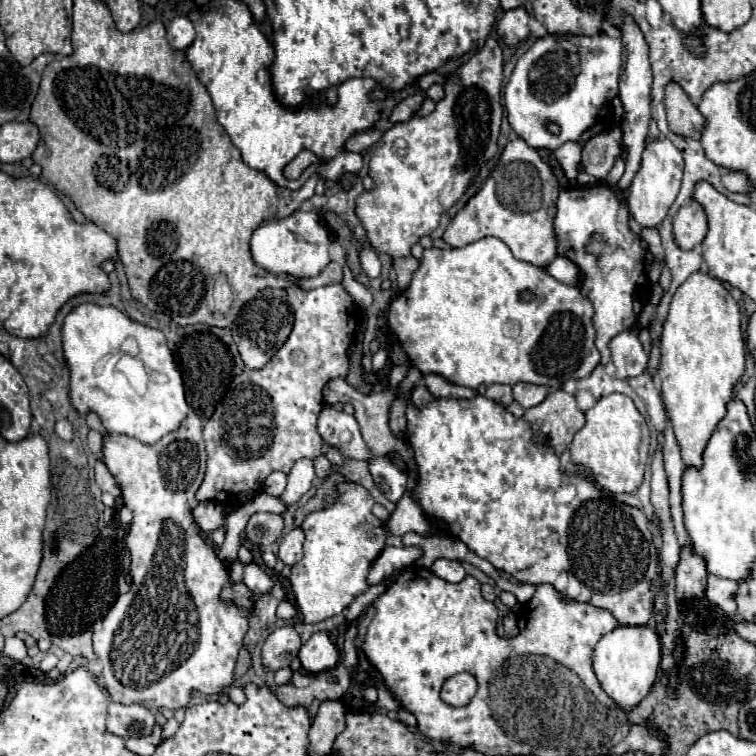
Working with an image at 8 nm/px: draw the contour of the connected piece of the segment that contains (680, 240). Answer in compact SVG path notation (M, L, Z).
M701 204L681 206L673 216L673 238L681 250L691 250L703 242L707 234L707 216Z

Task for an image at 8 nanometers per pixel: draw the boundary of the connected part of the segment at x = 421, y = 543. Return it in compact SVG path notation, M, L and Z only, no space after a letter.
M407 532L403 536L404 546L419 546L423 550L421 558L417 558L417 564L423 568L429 568L437 558L449 558L449 560L467 560L473 566L481 568L485 574L489 574L489 562L485 558L479 558L473 554L461 540L451 536L419 536L415 532Z

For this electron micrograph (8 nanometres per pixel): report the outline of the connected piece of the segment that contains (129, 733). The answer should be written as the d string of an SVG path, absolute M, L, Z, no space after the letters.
M109 702L109 714L107 714L107 728L109 732L121 736L121 738L141 738L149 736L155 726L155 718L151 710L139 704L123 706L117 702Z

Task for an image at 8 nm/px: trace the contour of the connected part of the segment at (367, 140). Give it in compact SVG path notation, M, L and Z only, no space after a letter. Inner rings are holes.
M375 130L375 132L365 132L365 134L359 134L359 136L351 136L351 138L345 142L343 150L347 150L347 152L363 152L363 150L367 150L373 142L377 142L379 136L381 136L379 130Z

